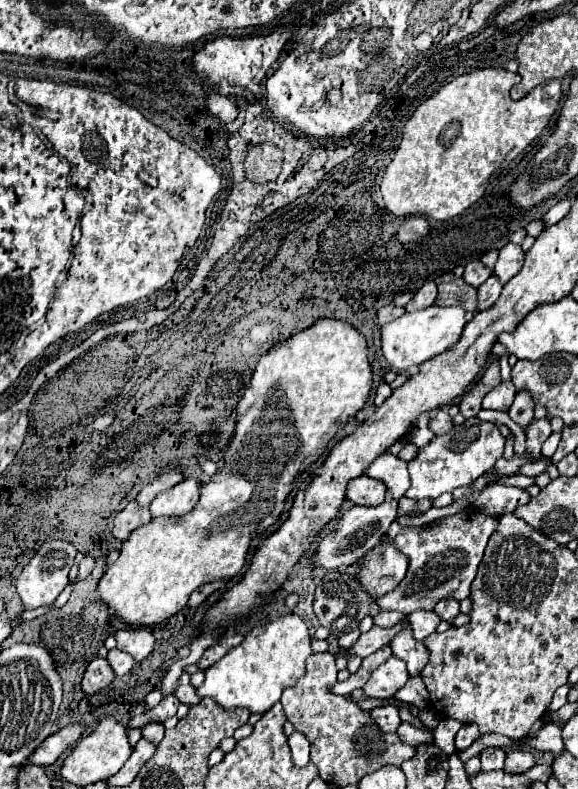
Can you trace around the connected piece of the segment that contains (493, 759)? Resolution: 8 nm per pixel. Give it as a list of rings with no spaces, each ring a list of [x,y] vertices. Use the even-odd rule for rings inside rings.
[[[485,748],[481,752],[481,768],[483,770],[501,770],[507,752],[503,748]]]

